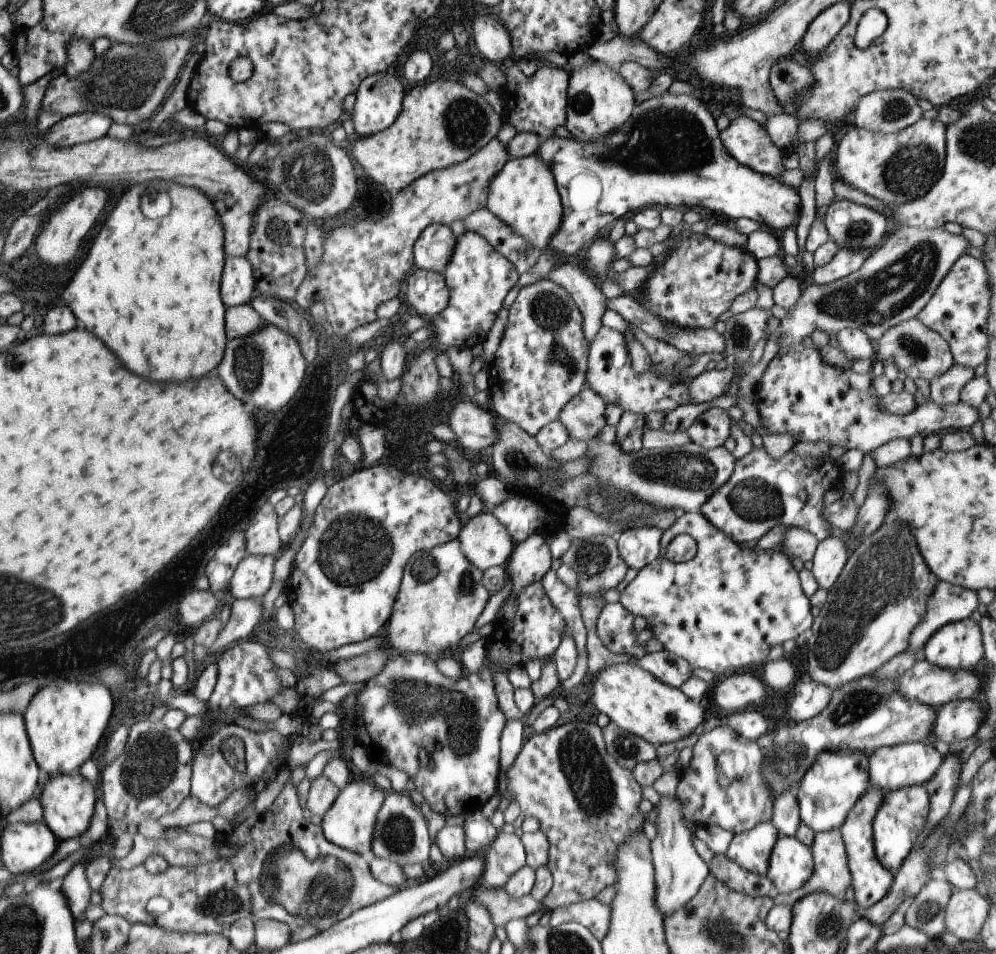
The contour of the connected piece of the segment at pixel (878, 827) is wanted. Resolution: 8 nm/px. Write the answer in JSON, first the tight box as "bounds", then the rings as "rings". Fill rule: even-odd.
{"bounds":[872,785,930,874],"rings":[[[913,785],[883,796],[872,824],[872,839],[876,857],[894,874],[907,860],[922,832],[925,832],[930,796],[930,788],[926,785]]]}

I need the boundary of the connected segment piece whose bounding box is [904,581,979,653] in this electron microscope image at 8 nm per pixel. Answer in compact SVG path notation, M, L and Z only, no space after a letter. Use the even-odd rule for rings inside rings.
M938 581L929 602L925 616L912 630L908 638L906 652L922 651L926 642L944 626L968 618L978 609L977 594L972 590L964 589Z

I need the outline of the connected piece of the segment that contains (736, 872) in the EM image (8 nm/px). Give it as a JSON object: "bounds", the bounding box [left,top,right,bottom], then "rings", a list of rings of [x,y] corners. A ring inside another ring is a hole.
{"bounds":[707,853,773,897],"rings":[[[716,853],[707,865],[709,875],[725,883],[734,891],[754,897],[773,896],[773,885],[765,875],[758,875],[742,869],[726,855]]]}

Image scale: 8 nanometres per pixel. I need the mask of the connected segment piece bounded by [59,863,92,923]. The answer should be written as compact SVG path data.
M76 864L59 884L69 903L73 918L82 923L86 919L86 908L91 906L92 894L85 874L85 864Z

